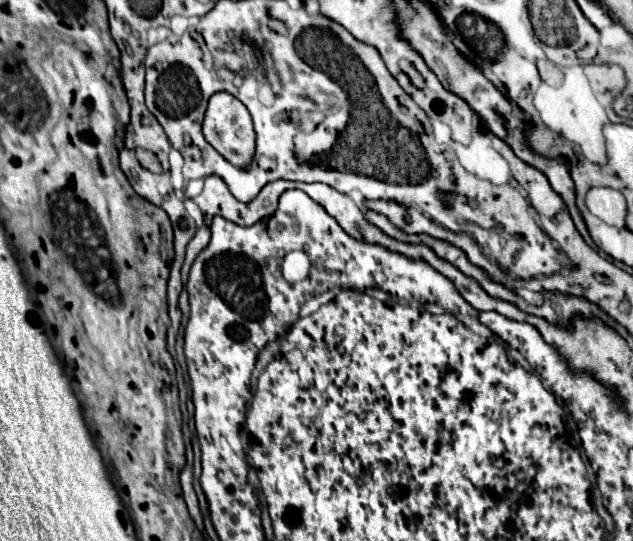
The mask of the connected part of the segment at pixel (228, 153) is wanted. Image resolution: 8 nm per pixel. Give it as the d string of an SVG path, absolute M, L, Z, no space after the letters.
M216 92L210 102L208 102L208 110L206 110L206 118L202 124L202 132L206 136L206 140L234 166L248 166L252 156L254 156L254 128L252 128L252 116L248 112L248 108L230 92Z

